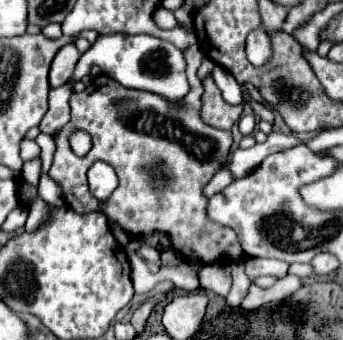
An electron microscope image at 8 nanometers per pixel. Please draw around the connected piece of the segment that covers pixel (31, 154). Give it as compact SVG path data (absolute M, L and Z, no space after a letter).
M27 139L21 141L21 159L23 159L23 163L33 161L39 155L41 155L41 149L39 149L39 145L35 141L27 141Z

